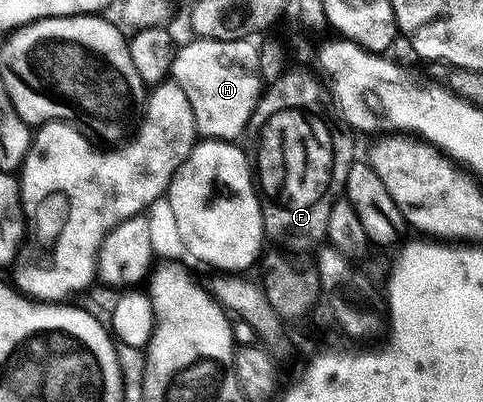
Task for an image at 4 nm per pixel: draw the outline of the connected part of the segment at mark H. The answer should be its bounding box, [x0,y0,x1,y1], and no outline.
[171,38,263,141]

